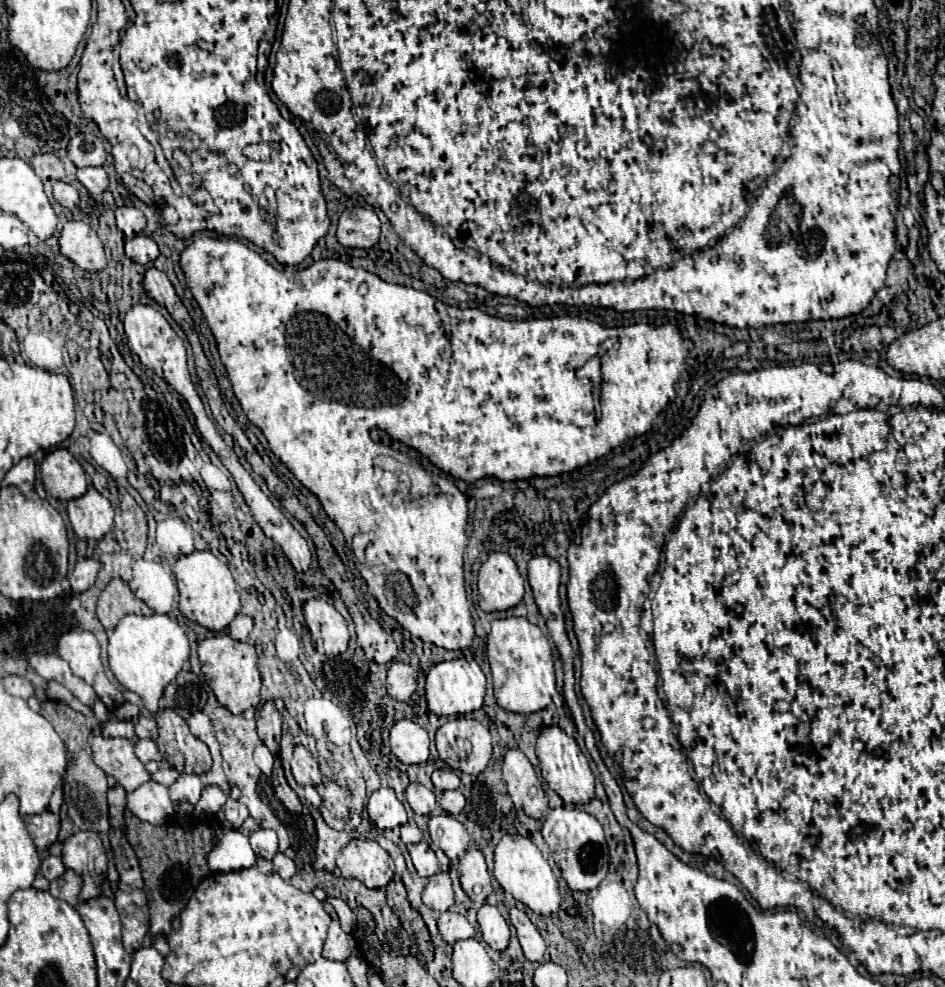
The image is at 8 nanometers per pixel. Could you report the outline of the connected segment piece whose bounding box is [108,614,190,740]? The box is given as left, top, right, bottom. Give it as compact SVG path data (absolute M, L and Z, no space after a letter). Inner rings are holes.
M128 614L124 616L118 626L110 632L110 644L108 644L108 660L110 670L116 676L116 680L130 692L138 694L146 708L148 716L140 714L138 724L134 726L134 732L138 738L158 738L156 730L156 712L158 712L158 700L162 698L164 688L178 676L189 660L190 645L186 632L180 628L178 622L170 620L166 614L152 614L152 616L136 616Z

